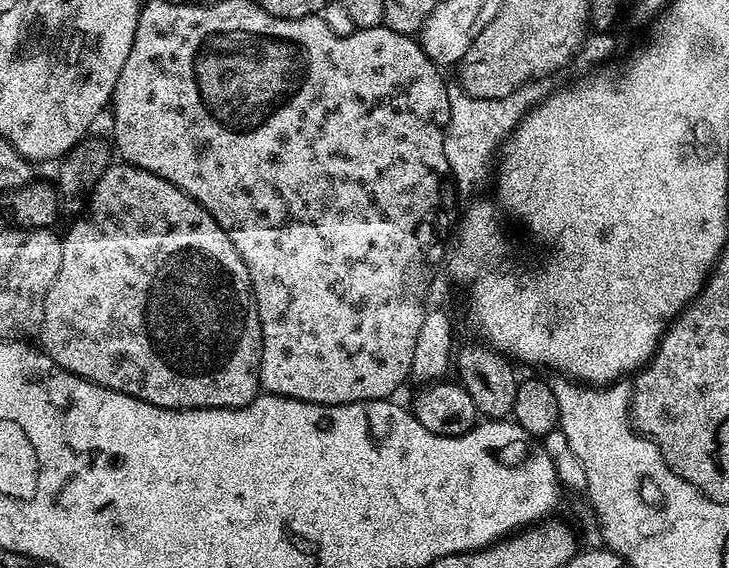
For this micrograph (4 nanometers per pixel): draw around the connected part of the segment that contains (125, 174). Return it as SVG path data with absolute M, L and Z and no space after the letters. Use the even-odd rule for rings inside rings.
M127 162L109 164L102 178L98 178L98 186L94 186L92 195L88 197L86 215L80 219L62 236L62 266L58 266L58 278L54 278L54 286L50 286L50 294L46 294L38 333L38 344L42 351L65 372L72 372L92 384L100 384L103 388L150 402L159 408L241 408L254 402L262 392L262 326L256 299L252 297L252 283L246 262L242 262L238 250L234 250L234 242L230 242L226 230L218 226L216 219L197 200L190 198L166 178Z

